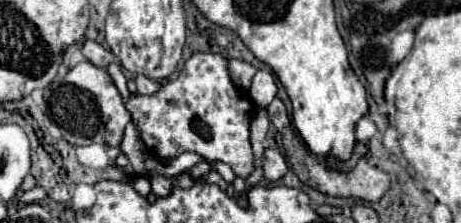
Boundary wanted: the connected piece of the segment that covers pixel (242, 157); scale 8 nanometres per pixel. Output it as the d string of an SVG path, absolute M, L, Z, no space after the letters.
M197 52L193 54L181 74L175 80L165 82L159 92L151 96L135 94L125 106L131 112L131 122L139 130L139 138L145 144L147 152L157 158L171 158L183 152L195 152L203 160L219 160L233 168L233 172L241 178L247 178L253 172L253 154L249 146L249 122L253 114L253 104L241 90L231 82L229 76L229 60L219 52Z

